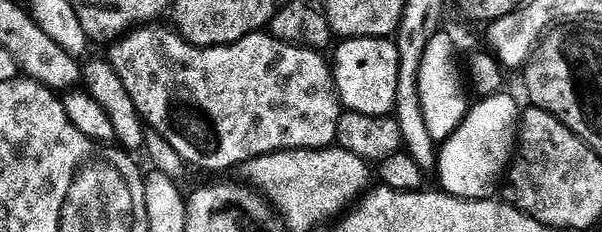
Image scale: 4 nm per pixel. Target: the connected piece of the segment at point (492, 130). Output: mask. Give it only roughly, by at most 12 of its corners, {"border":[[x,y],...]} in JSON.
{"border":[[481,112],[446,138],[435,174],[452,198],[485,200],[517,123]]}

